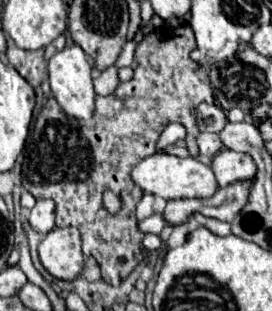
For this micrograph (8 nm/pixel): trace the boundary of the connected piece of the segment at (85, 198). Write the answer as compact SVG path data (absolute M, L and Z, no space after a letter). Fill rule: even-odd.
M168 25L158 27L152 31L152 35L146 35L138 49L136 49L136 61L138 67L134 69L134 77L128 83L120 83L120 87L108 95L108 97L96 97L96 111L90 121L76 121L70 119L60 105L56 105L56 99L48 99L40 115L34 123L32 133L32 149L26 147L24 151L24 163L22 163L22 187L30 191L36 199L54 199L56 203L56 227L76 227L82 237L82 253L90 255L98 261L102 269L102 279L110 285L120 285L124 277L144 259L144 251L140 251L140 241L144 233L136 227L136 205L142 199L144 191L132 183L130 171L134 165L138 165L144 157L150 157L156 151L156 141L168 121L182 123L188 131L186 145L190 149L190 155L198 155L198 123L196 123L196 107L200 103L214 103L212 87L208 81L208 69L196 61L190 59L190 53L196 49L196 41L192 37L192 29L188 25L182 25L178 29L172 29ZM110 189L114 191L122 203L120 211L116 215L110 215L102 205L102 193Z

